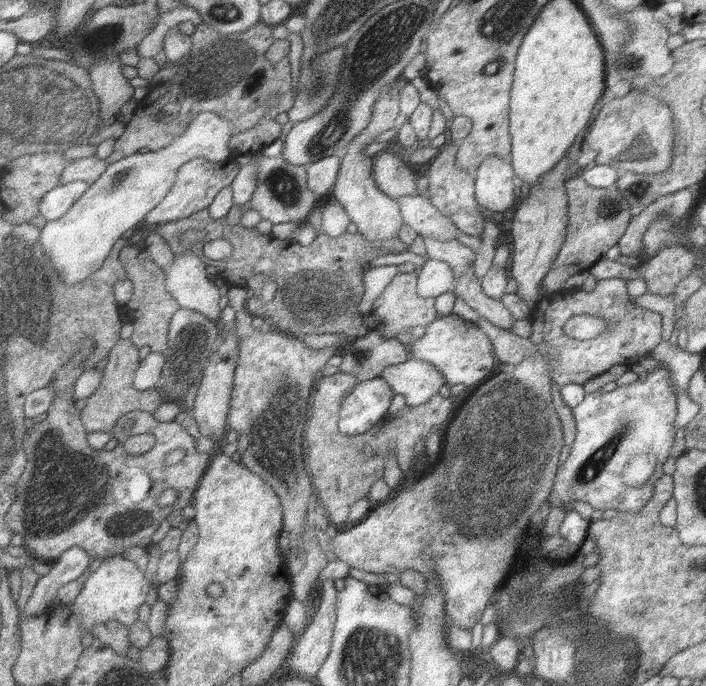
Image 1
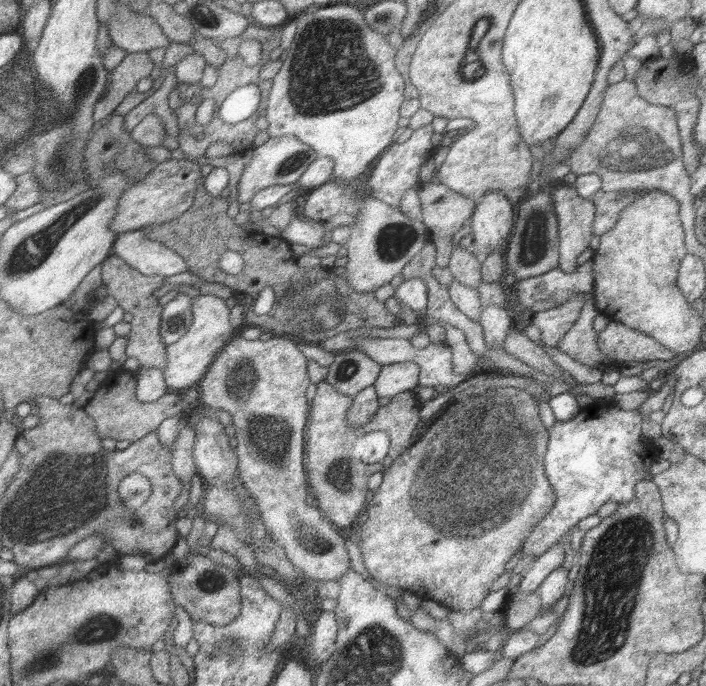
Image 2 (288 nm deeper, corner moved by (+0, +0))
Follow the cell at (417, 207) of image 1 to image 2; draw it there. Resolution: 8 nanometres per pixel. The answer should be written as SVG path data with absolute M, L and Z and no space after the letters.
M453 236L449 238L451 246L451 258L449 258L449 272L455 282L477 288L481 280L481 258L477 254L469 252L467 248L461 248L461 244L453 242Z

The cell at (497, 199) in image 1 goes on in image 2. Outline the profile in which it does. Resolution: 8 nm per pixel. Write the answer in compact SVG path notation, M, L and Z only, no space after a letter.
M489 190L479 198L469 220L477 258L483 258L497 250L497 246L507 244L513 216L513 204L501 190Z

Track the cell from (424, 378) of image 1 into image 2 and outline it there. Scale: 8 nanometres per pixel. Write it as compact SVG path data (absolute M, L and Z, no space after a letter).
M401 362L401 364L389 364L383 366L377 380L375 380L375 392L379 398L393 398L401 392L413 392L415 386L419 386L419 366L415 362Z

